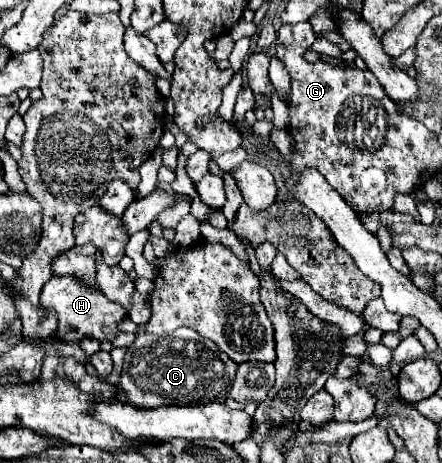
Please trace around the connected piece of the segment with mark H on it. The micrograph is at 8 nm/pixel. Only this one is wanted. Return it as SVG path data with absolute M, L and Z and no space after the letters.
M67 275L67 277L53 277L41 289L41 305L57 309L59 315L59 337L61 341L81 341L83 337L93 337L99 341L113 341L119 331L117 325L127 319L127 311L123 305L109 301L97 287L87 285L85 281Z

